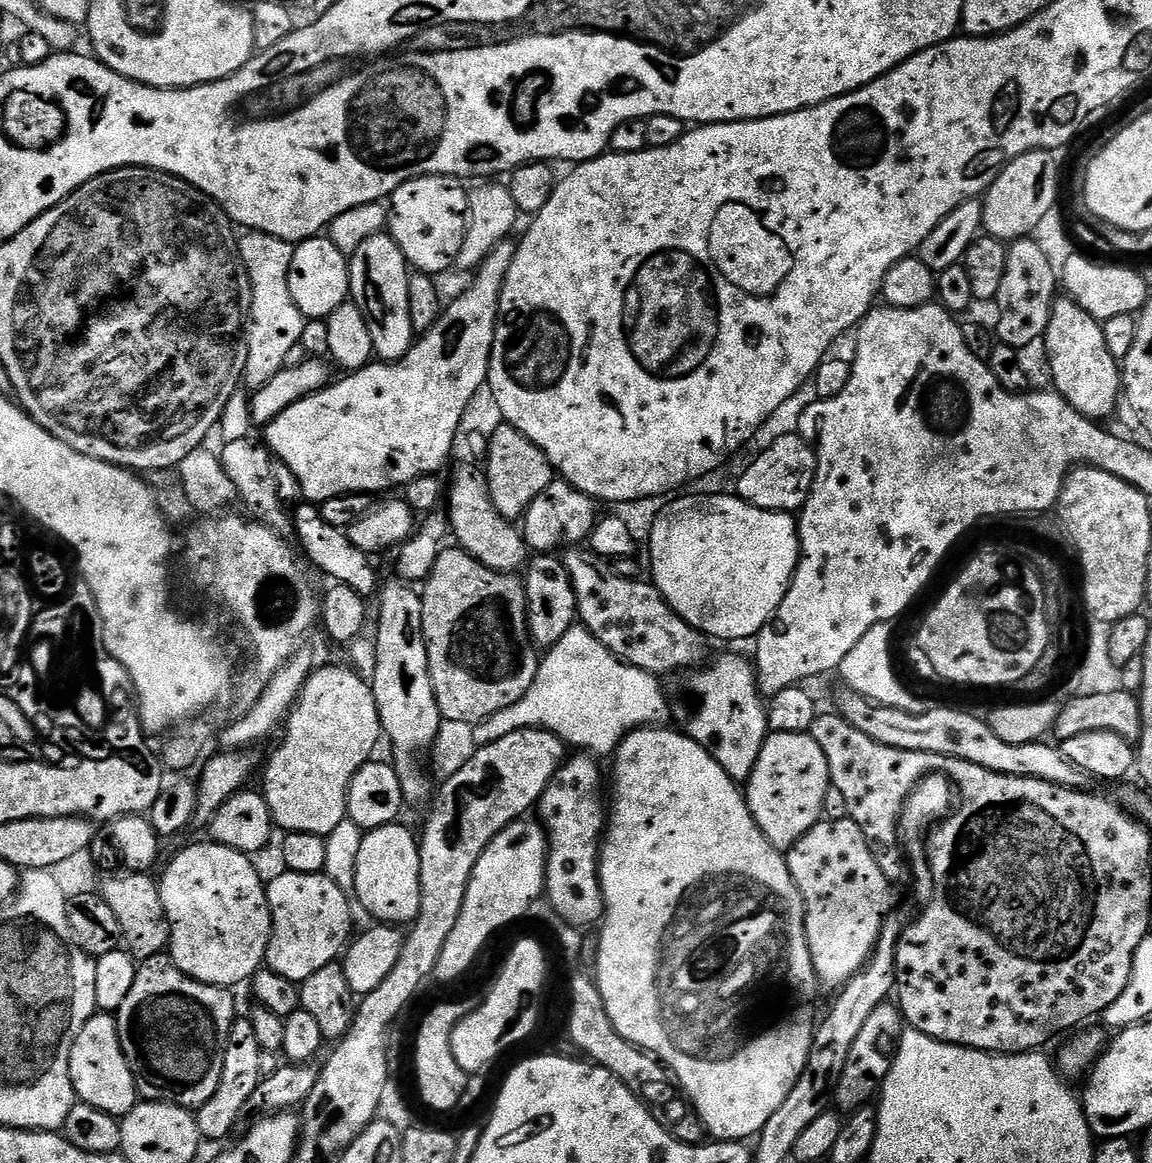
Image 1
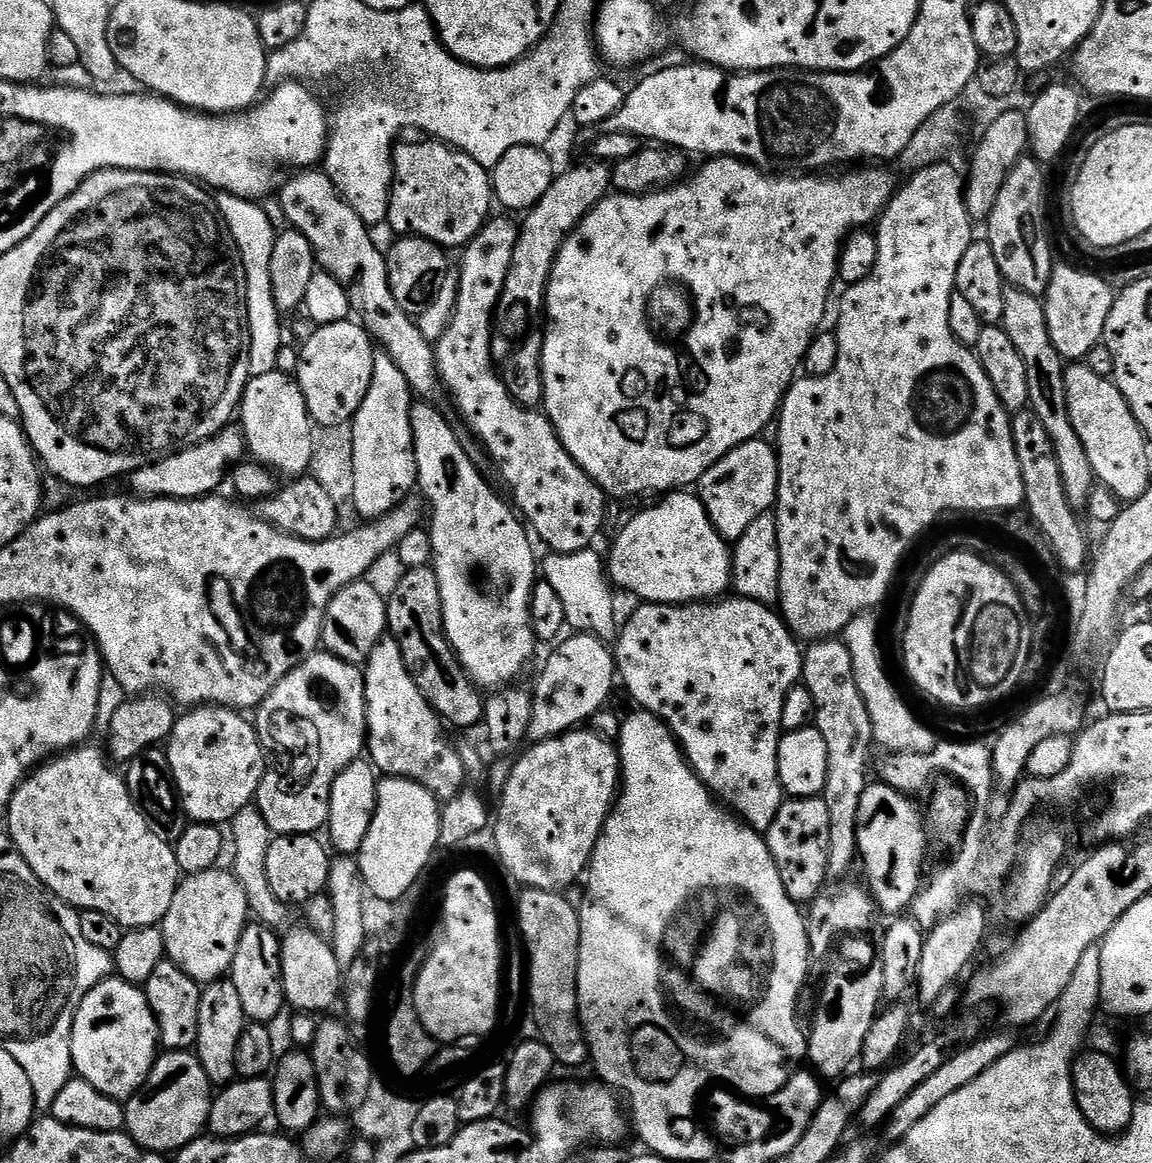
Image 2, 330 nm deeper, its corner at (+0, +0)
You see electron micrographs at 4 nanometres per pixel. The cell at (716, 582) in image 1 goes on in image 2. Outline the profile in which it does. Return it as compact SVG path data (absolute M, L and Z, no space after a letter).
M673 490L653 508L644 508L628 520L628 525L616 536L612 549L606 552L608 579L617 589L625 588L637 596L637 601L649 604L691 604L720 598L732 583L732 548L710 522L708 511L699 495L688 490Z

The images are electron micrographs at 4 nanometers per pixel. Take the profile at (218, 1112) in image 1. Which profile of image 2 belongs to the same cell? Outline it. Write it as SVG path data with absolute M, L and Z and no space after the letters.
M221 978L203 985L198 1006L198 1028L194 1055L200 1059L202 1070L206 1070L208 1079L216 1086L227 1086L237 1079L236 1051L238 1038L242 1038L246 1027L246 1017L242 1002L238 999L238 990L230 978Z

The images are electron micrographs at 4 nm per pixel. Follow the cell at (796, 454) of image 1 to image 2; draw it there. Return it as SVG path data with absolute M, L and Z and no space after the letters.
M763 438L748 440L730 450L721 460L714 462L698 481L698 495L708 511L710 522L723 540L734 542L746 534L746 526L776 503L776 491L780 481L778 452Z

